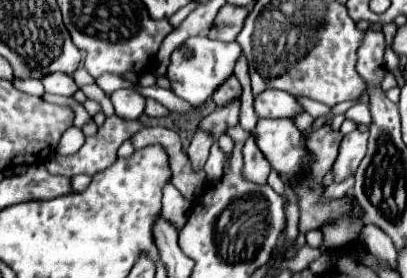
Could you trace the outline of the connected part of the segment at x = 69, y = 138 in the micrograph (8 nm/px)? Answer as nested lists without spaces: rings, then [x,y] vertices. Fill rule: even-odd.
[[[75,126],[62,135],[55,152],[64,156],[76,153],[85,142],[84,134]]]

